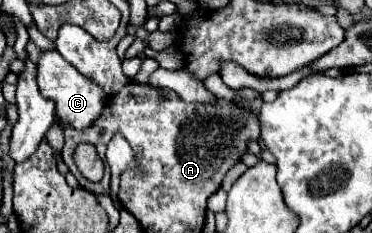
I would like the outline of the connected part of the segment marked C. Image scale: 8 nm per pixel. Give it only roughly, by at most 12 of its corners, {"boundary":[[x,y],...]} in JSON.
{"boundary":[[57,51],[41,53],[37,85],[63,127],[83,131],[107,95]]}

